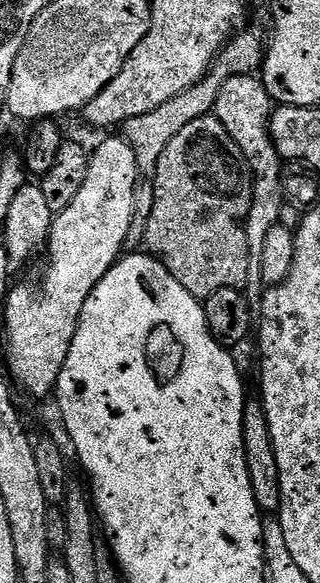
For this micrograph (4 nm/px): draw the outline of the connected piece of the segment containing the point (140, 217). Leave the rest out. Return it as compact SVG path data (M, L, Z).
M245 29L233 34L227 44L221 49L221 53L213 60L209 70L187 91L175 95L175 99L167 99L163 107L155 107L155 111L147 111L147 115L139 115L135 119L125 122L123 136L131 143L135 151L135 163L137 164L137 186L135 187L135 211L131 219L131 229L125 239L124 250L136 252L143 244L147 231L147 219L151 215L151 207L155 203L155 187L153 180L159 167L159 159L163 151L167 151L167 143L187 123L195 123L195 119L208 117L213 113L215 103L219 99L219 91L223 91L223 83L227 79L236 77L251 77L261 72L261 66L265 64L265 51L267 48L267 33L261 29Z

